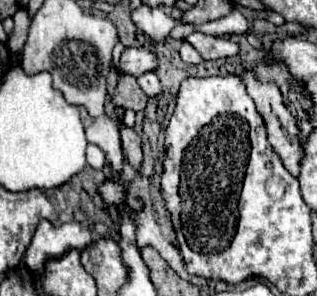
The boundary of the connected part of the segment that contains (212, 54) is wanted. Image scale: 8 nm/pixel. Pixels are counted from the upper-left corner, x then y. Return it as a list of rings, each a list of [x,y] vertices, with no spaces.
[[[200,31],[190,33],[188,43],[192,43],[196,47],[204,60],[217,60],[236,55],[238,53],[238,43],[226,39],[226,37],[212,37]]]

